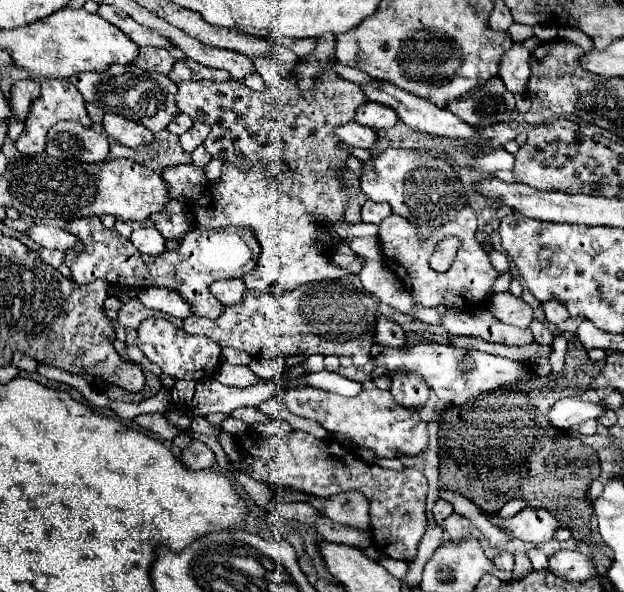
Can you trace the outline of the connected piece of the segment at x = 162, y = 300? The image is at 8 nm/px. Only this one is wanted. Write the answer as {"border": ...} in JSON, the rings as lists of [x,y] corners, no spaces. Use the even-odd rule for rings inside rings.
{"border":[[[144,288],[138,292],[136,298],[150,310],[160,310],[160,312],[166,312],[176,318],[190,316],[190,308],[186,308],[186,302],[182,300],[182,296],[174,294],[174,290]]]}

